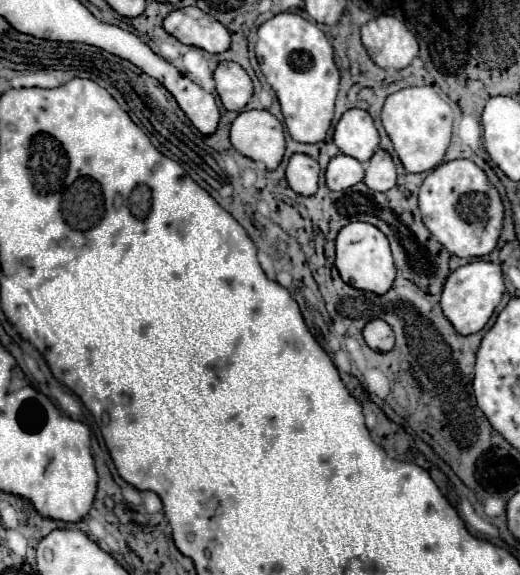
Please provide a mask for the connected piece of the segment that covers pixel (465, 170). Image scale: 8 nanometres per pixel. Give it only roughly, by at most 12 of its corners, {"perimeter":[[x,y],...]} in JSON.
{"perimeter":[[473,161],[429,171],[425,227],[451,255],[497,245],[503,203]]}

